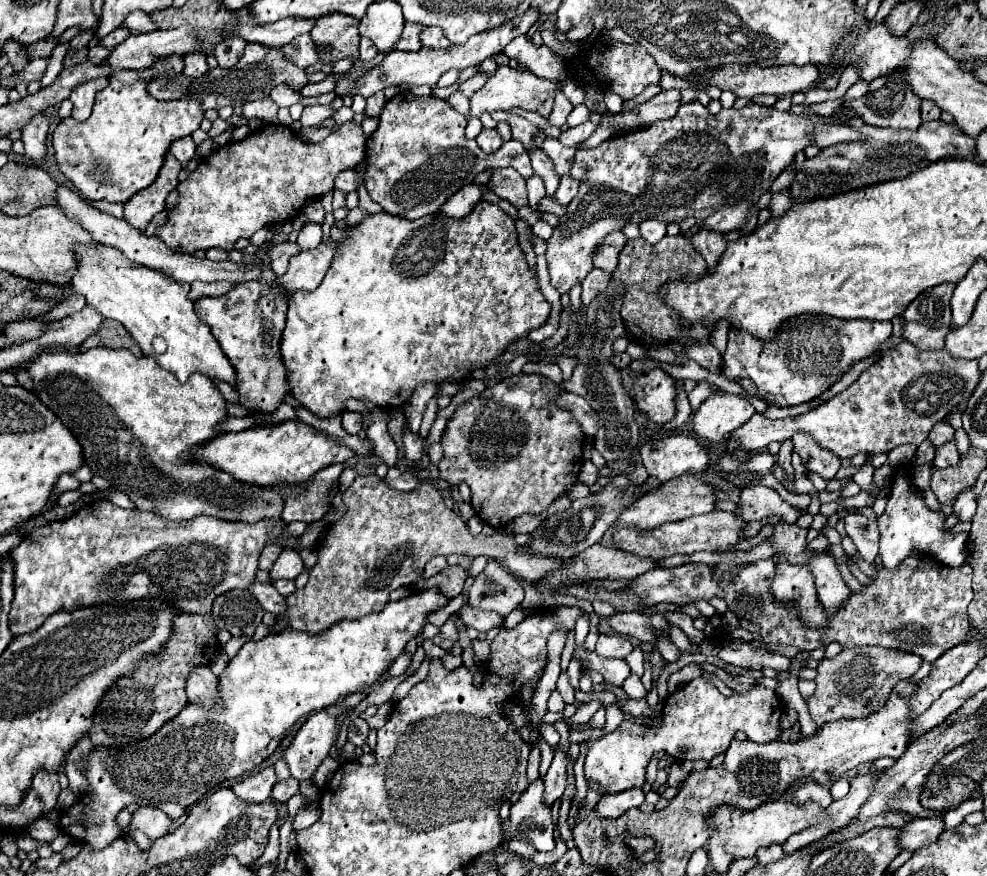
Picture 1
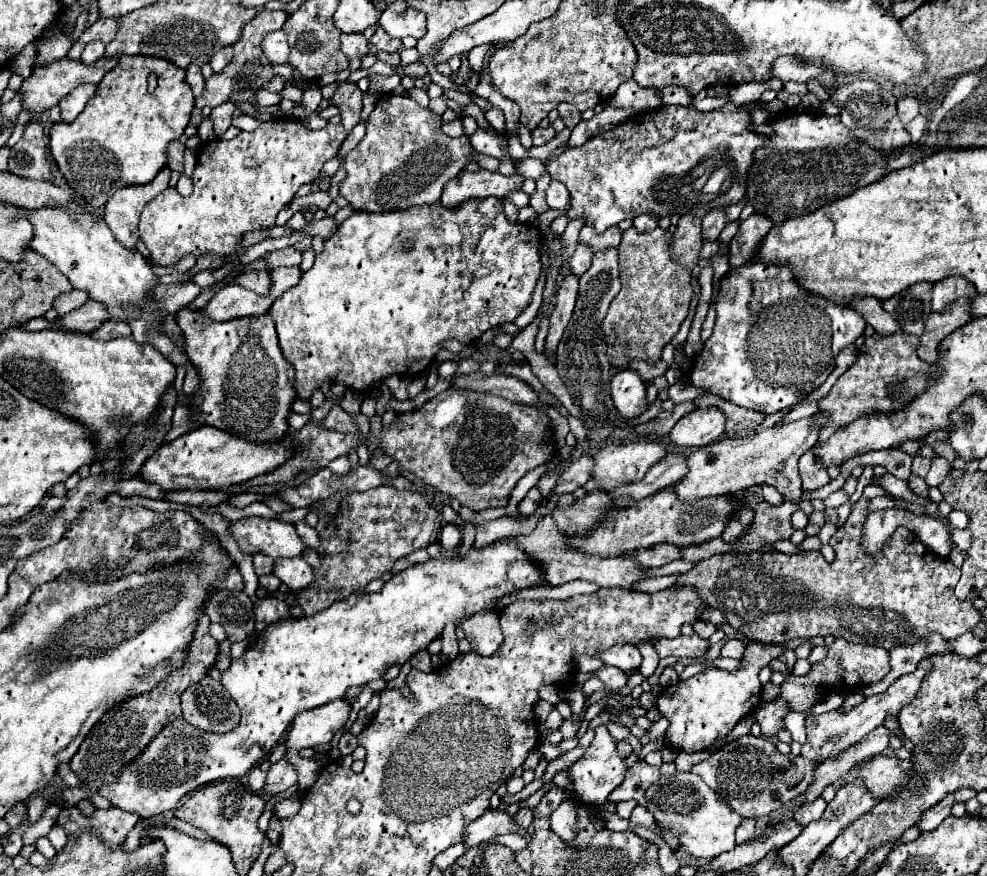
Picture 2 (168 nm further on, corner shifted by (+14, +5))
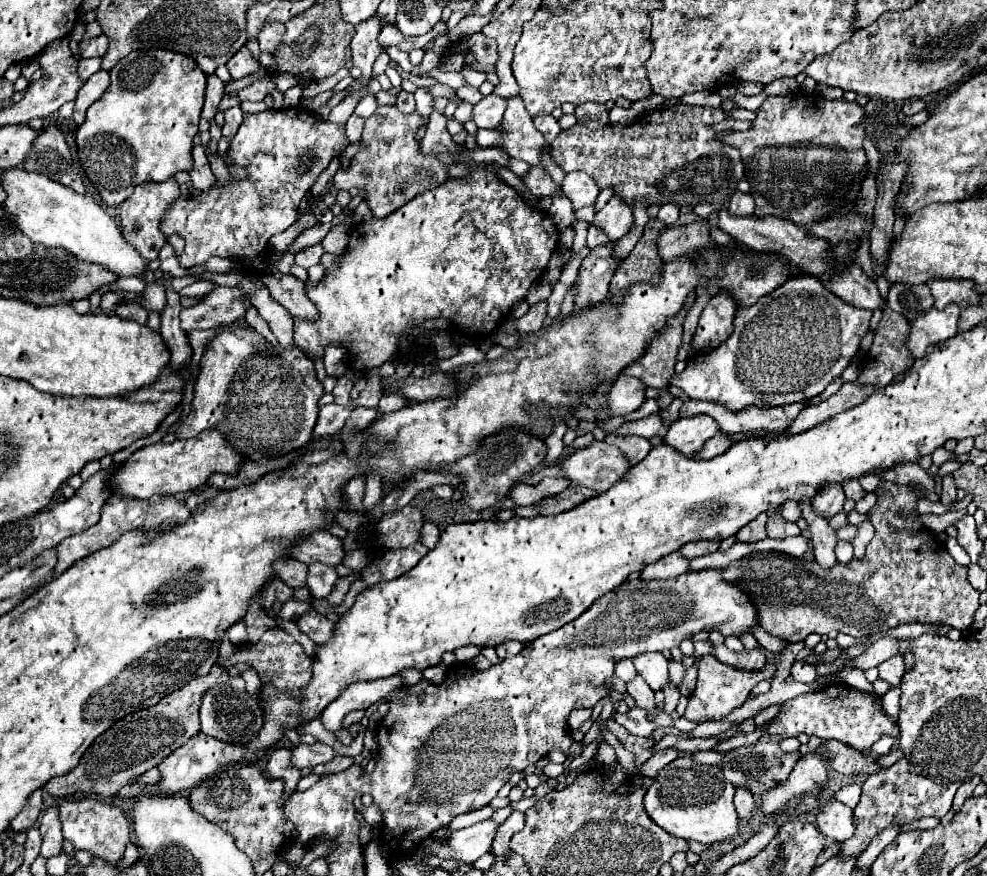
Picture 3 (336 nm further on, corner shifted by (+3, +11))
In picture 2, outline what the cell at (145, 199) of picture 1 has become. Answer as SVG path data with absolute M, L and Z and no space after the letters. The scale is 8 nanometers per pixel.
M164 168L152 182L142 186L128 186L116 190L104 208L104 222L112 230L114 238L128 250L136 250L138 244L138 220L144 206L168 188L170 170Z

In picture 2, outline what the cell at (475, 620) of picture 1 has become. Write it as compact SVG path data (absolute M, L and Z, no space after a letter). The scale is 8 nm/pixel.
M496 612L470 616L462 624L462 630L470 640L474 652L480 656L494 656L500 650L500 644L504 640Z

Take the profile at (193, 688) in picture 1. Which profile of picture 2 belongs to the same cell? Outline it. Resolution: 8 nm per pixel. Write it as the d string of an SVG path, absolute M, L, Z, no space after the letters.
M206 676L182 694L184 720L206 732L226 734L240 722L240 710L228 690Z

